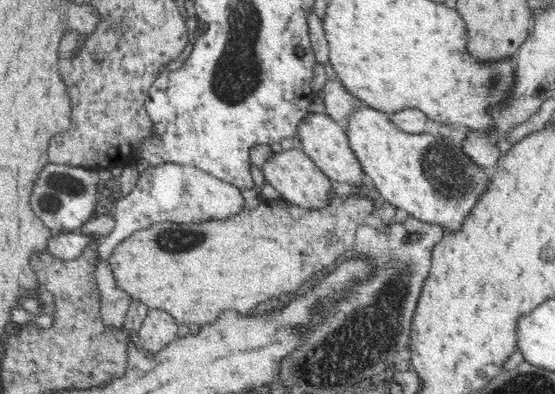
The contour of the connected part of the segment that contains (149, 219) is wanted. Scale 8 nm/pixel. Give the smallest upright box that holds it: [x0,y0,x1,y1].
[96,163,244,260]

